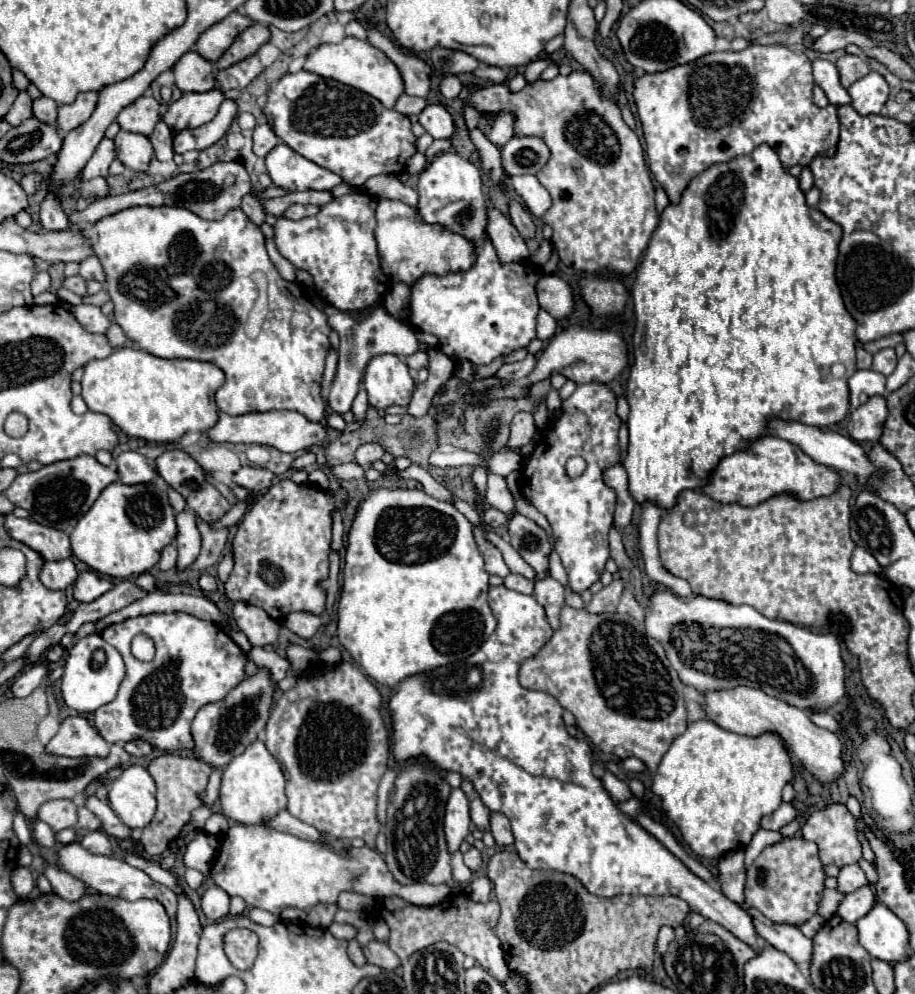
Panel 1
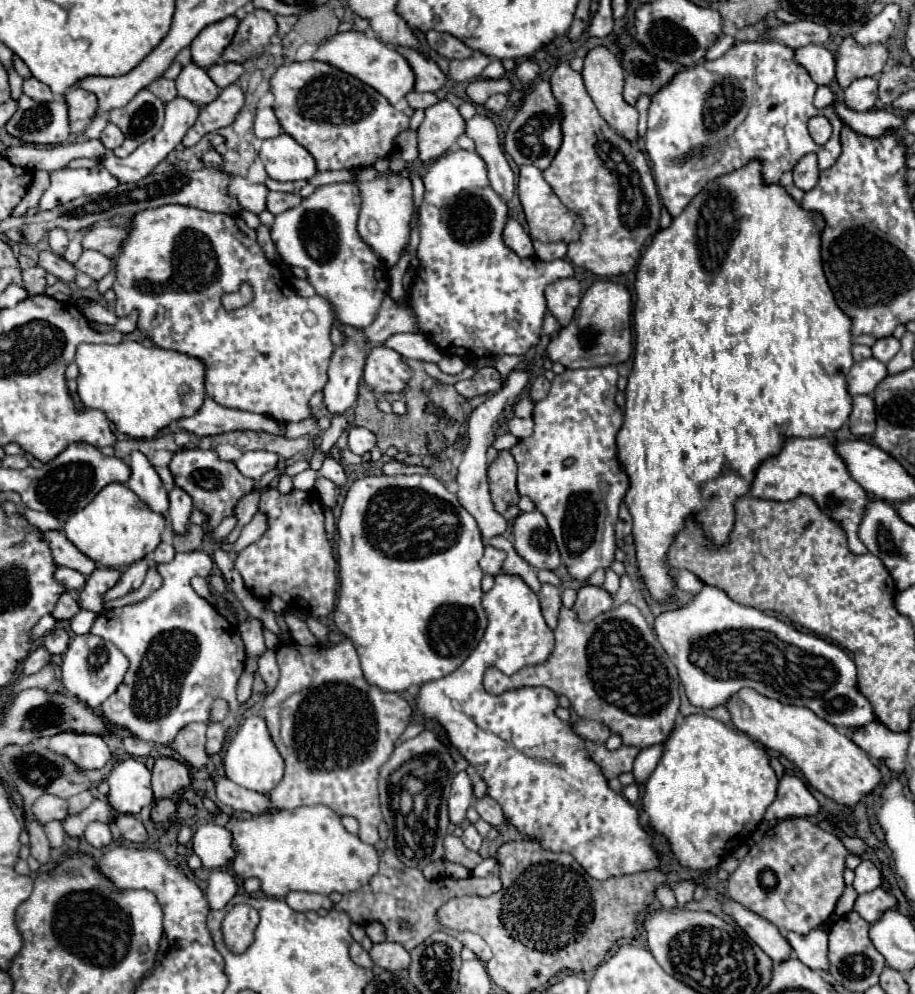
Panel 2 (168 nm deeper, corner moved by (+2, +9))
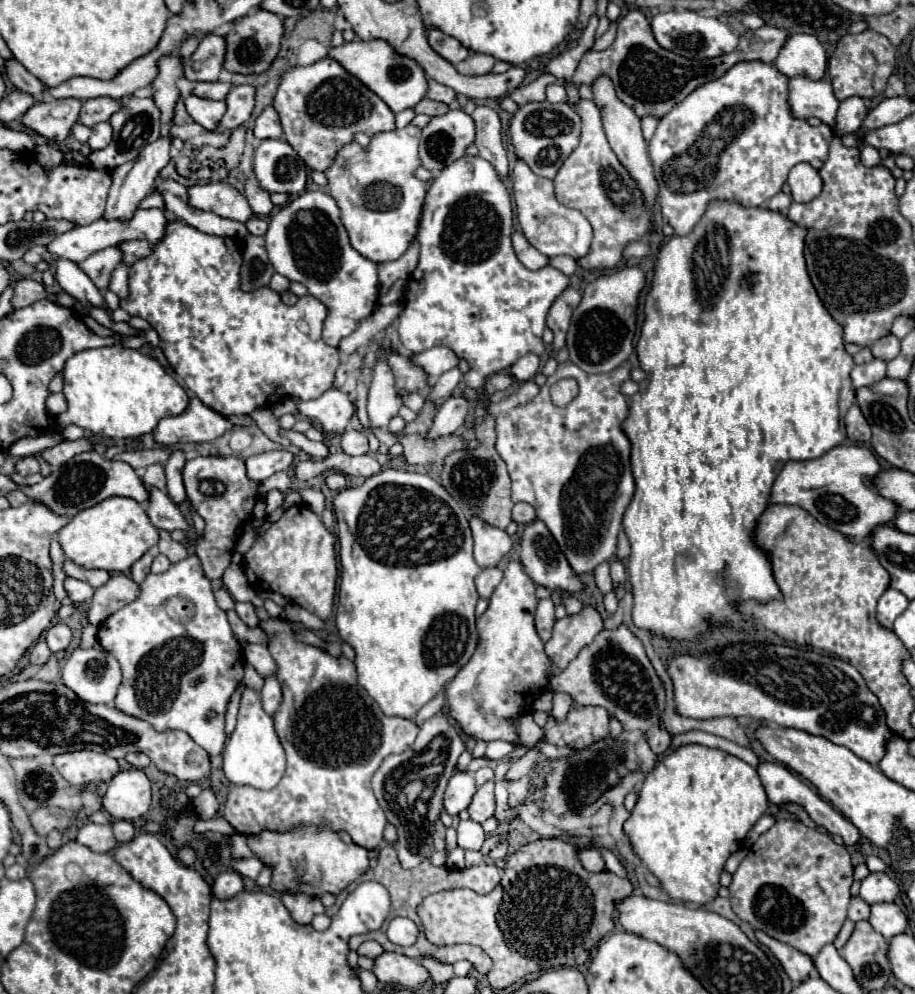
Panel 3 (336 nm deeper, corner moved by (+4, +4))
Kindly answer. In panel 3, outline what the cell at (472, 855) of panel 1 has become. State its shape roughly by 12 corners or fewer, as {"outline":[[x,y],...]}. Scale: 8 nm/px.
{"outline":[[473,819],[459,821],[461,849],[479,851],[483,827]]}

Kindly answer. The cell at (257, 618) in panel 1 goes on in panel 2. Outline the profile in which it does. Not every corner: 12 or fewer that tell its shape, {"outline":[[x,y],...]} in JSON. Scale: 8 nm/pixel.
{"outline":[[247,618],[239,624],[249,656],[265,652],[263,622]]}

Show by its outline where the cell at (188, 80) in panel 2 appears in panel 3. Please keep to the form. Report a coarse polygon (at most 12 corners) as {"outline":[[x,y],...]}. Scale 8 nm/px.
{"outline":[[185,99],[187,113],[207,131],[219,127],[225,101]]}

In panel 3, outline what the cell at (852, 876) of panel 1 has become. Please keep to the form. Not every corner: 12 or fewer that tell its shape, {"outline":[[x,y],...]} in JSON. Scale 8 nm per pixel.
{"outline":[[871,873],[861,881],[867,905],[891,903],[899,885],[885,873]]}

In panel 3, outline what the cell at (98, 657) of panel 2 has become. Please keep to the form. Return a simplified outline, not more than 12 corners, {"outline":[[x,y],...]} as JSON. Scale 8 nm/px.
{"outline":[[75,649],[63,683],[113,705],[121,667],[107,651]]}

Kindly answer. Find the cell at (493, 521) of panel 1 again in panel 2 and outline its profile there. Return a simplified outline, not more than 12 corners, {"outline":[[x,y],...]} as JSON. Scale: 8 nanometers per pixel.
{"outline":[[507,450],[489,466],[495,510],[519,502],[517,462]]}

